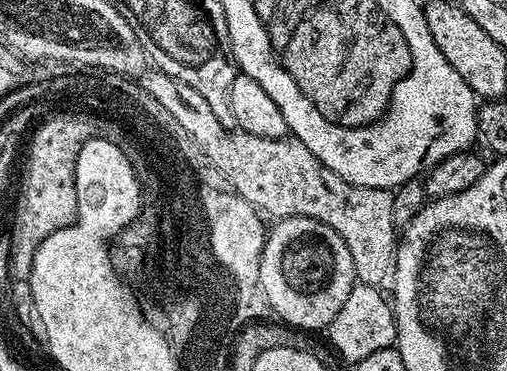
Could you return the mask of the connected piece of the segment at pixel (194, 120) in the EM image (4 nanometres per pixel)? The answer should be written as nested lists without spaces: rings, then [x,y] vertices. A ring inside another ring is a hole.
[[[152,66],[142,69],[136,79],[142,89],[164,106],[169,116],[176,118],[183,133],[190,135],[192,142],[200,146],[208,162],[212,162],[212,166],[226,177],[231,189],[253,208],[267,217],[303,216],[324,222],[324,226],[331,226],[340,238],[344,238],[344,246],[348,246],[355,279],[359,283],[379,287],[385,279],[389,279],[396,247],[392,210],[394,196],[389,189],[356,186],[340,178],[334,171],[328,170],[328,166],[324,166],[324,162],[320,162],[320,158],[316,158],[304,142],[289,134],[280,138],[260,138],[260,134],[227,130],[202,95]]]

